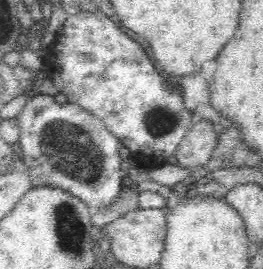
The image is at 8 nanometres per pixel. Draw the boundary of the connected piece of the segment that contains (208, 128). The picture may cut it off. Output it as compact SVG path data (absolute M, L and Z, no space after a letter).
M195 119L176 149L176 164L188 169L197 169L208 164L218 141L219 131L211 120Z

